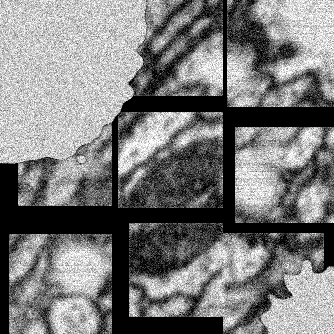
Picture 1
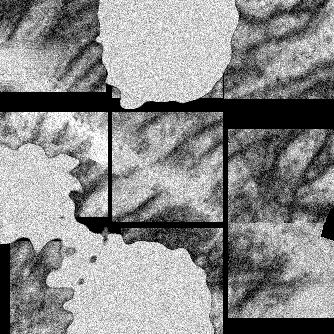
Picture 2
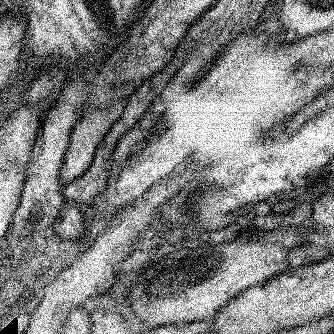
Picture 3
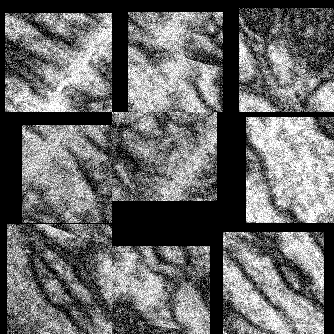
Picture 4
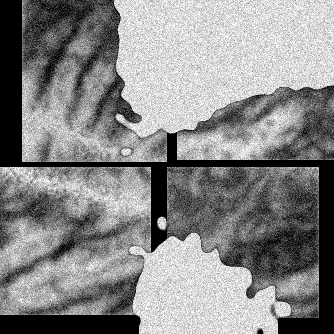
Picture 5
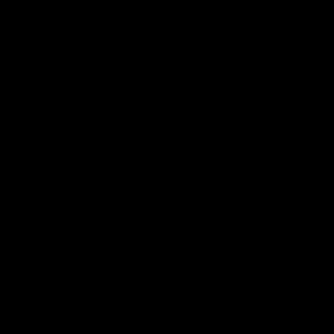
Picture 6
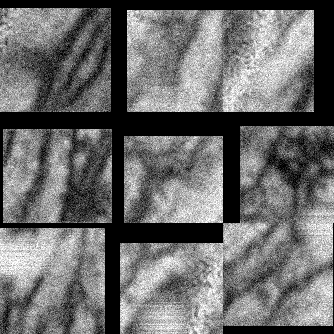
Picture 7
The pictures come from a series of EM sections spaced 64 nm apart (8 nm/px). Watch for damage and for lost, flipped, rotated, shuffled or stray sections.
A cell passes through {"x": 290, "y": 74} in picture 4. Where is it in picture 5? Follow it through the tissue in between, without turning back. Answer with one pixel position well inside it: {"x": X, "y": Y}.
{"x": 251, "y": 232}

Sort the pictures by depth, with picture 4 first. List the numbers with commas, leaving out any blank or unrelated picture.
4, 7, 1, 2, 5, 3

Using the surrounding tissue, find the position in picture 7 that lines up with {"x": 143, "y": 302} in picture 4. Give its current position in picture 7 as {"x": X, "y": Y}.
{"x": 127, "y": 315}

